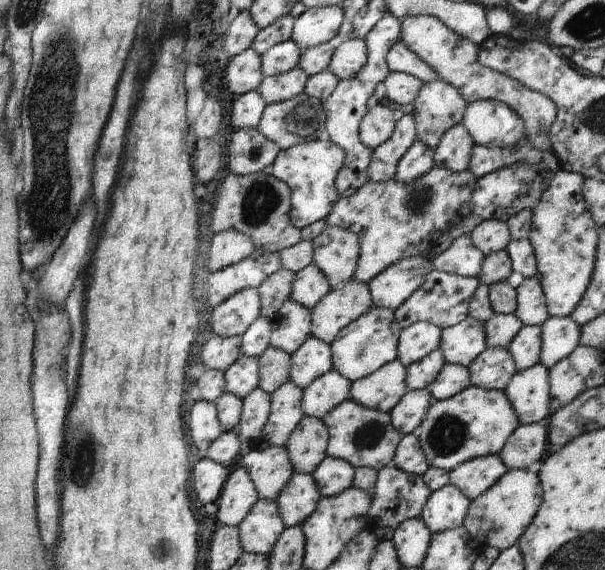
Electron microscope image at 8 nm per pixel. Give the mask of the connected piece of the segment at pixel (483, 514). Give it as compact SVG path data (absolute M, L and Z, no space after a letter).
M528 469L509 470L497 483L485 490L485 493L471 500L463 526L482 547L493 547L501 552L515 545L525 529L531 525L543 503L542 495L538 474Z

